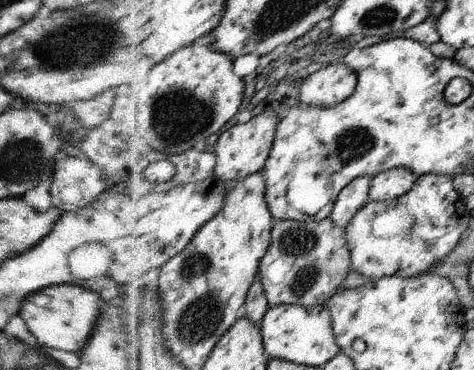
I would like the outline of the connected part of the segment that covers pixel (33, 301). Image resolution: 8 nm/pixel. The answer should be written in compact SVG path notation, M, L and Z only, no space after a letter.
M71 284L53 285L25 298L19 316L25 320L27 328L41 346L79 352L87 344L93 332L93 324L97 322L101 308L99 298L101 296L97 292L91 292L85 287L71 286Z

